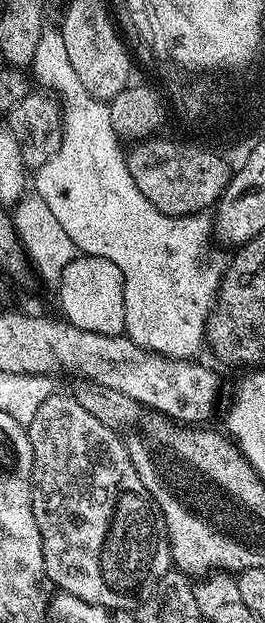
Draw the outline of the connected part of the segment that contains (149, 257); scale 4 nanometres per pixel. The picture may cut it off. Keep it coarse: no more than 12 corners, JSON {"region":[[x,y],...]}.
{"region":[[56,25],[31,63],[63,111],[35,172],[82,255],[123,276],[127,337],[196,359],[223,277],[212,217],[135,188]]}

